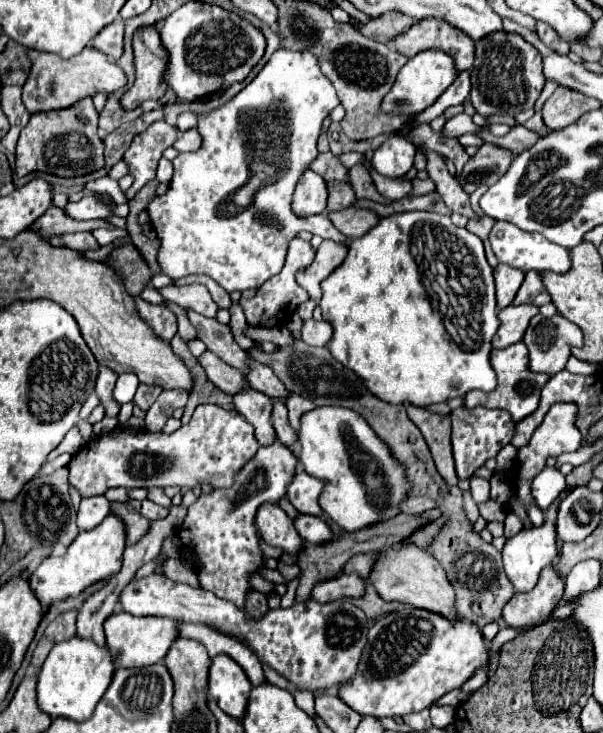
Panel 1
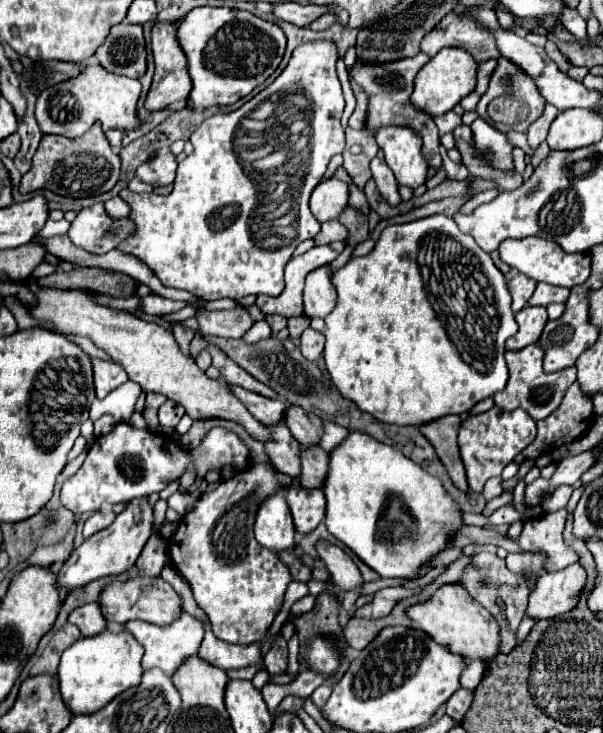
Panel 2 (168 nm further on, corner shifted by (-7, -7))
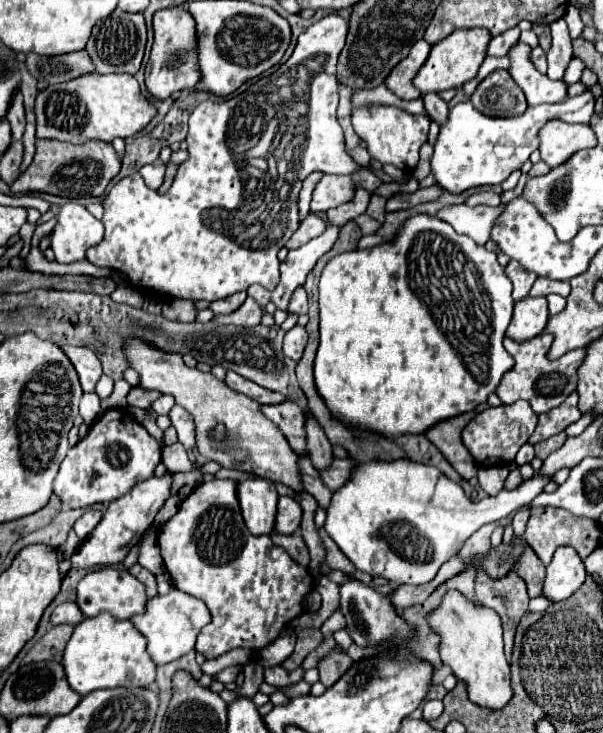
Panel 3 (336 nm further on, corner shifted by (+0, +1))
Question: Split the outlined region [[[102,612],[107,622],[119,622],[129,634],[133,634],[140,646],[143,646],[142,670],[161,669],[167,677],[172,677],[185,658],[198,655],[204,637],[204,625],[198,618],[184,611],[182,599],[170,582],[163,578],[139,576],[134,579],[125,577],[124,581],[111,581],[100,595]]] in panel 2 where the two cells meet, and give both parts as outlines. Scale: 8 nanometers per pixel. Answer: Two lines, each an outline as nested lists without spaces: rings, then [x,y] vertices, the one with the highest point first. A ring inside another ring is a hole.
[[[139,576],[134,579],[125,577],[124,581],[111,581],[105,586],[99,602],[107,622],[119,622],[123,625],[129,621],[139,620],[156,626],[167,626],[179,619],[184,611],[181,596],[170,582],[160,577]]]
[[[186,611],[182,612],[179,619],[174,620],[172,624],[167,626],[156,626],[149,622],[134,620],[126,622],[122,629],[125,629],[129,634],[133,634],[139,645],[143,646],[142,670],[147,672],[152,669],[161,669],[167,677],[172,677],[185,658],[198,655],[204,637],[202,622]]]

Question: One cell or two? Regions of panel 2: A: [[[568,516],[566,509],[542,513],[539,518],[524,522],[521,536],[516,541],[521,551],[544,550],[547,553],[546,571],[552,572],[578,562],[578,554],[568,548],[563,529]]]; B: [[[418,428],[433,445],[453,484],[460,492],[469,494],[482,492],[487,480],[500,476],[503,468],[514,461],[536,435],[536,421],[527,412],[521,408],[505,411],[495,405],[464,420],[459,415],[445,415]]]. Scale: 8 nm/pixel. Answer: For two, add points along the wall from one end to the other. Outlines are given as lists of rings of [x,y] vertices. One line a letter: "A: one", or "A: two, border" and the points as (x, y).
A: one
B: two, border (462, 420), (457, 430), (457, 447), (465, 472), (466, 482), (471, 492)

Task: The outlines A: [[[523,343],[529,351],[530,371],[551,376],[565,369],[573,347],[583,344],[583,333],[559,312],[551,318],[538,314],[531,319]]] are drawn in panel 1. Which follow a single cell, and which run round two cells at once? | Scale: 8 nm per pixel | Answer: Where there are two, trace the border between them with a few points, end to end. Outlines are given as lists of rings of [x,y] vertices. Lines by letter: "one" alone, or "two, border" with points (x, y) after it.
A: one

